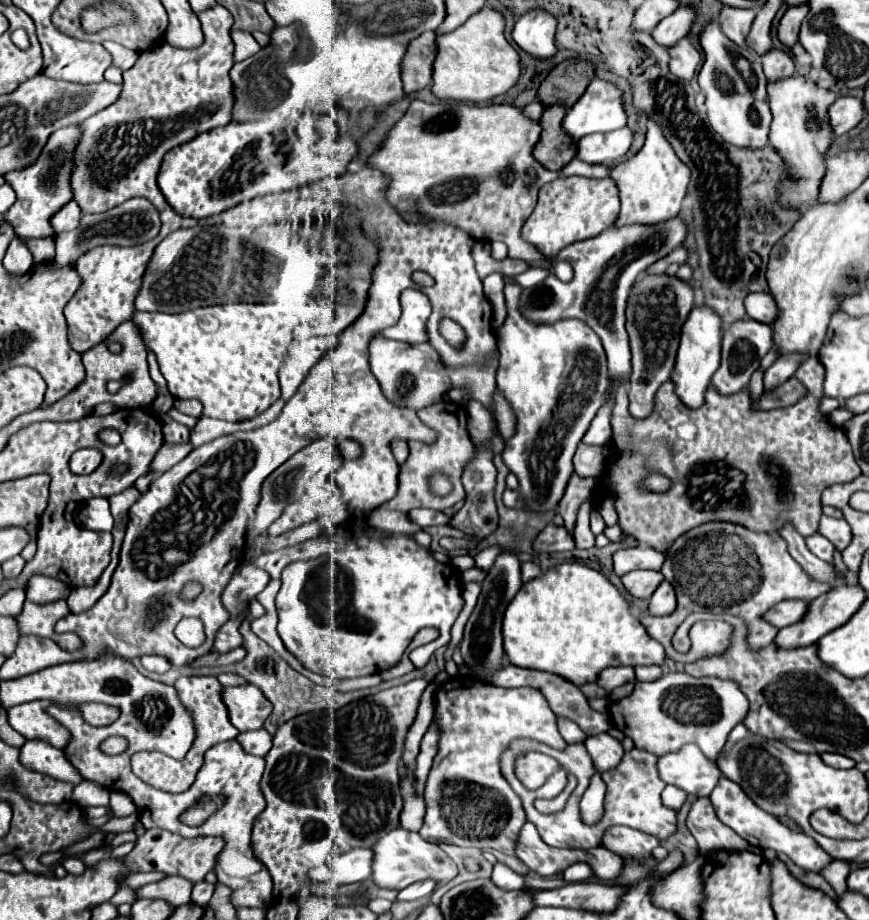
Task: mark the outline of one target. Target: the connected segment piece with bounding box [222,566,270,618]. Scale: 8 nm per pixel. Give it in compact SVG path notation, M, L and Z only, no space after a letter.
M238 566L234 578L222 592L222 602L226 602L226 608L230 610L232 618L236 618L242 612L242 608L248 606L250 598L262 592L268 582L270 574L266 570L256 566Z

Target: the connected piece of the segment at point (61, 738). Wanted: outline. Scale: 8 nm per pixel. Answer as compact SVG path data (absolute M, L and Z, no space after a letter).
M46 700L18 704L8 710L8 722L26 740L40 738L50 744L58 744L58 748L62 750L70 740L70 732L64 730L64 726L58 720L50 718L50 714L46 712L46 706L48 706Z

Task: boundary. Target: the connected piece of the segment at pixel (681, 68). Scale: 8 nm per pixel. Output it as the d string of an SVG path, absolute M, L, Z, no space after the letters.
M682 38L668 52L670 52L670 64L668 64L670 72L682 80L692 80L700 64L700 50L692 46L688 38Z

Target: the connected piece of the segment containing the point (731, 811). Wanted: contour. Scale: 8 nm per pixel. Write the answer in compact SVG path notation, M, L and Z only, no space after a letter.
M726 776L720 778L718 786L714 788L714 794L710 794L710 802L716 810L716 816L722 824L730 826L736 830L736 834L740 834L746 842L750 842L756 848L772 848L776 852L784 852L788 854L798 866L806 868L806 870L816 870L820 872L822 868L826 868L828 864L834 862L834 858L822 848L818 846L818 842L806 834L796 834L790 832L782 822L778 822L776 816L768 814L766 810L762 810L760 806L756 806L746 792L742 790L742 786L738 786L736 782L730 782Z

